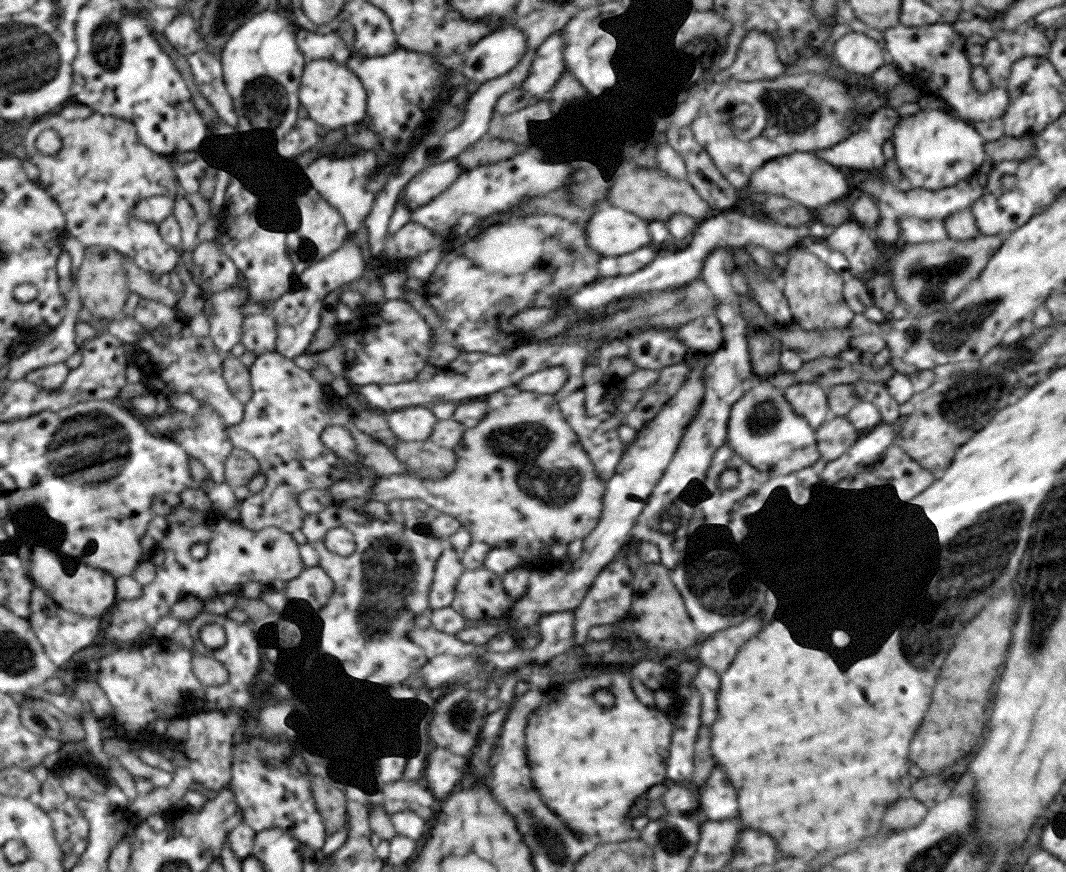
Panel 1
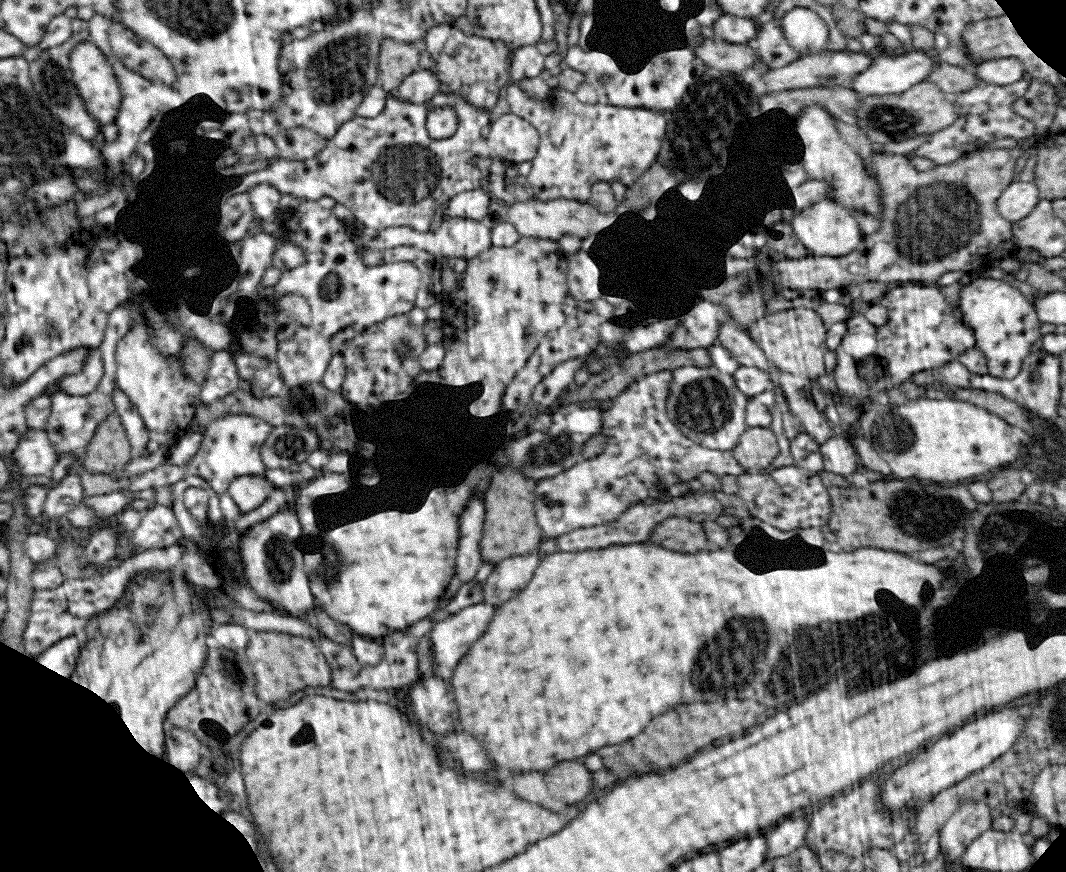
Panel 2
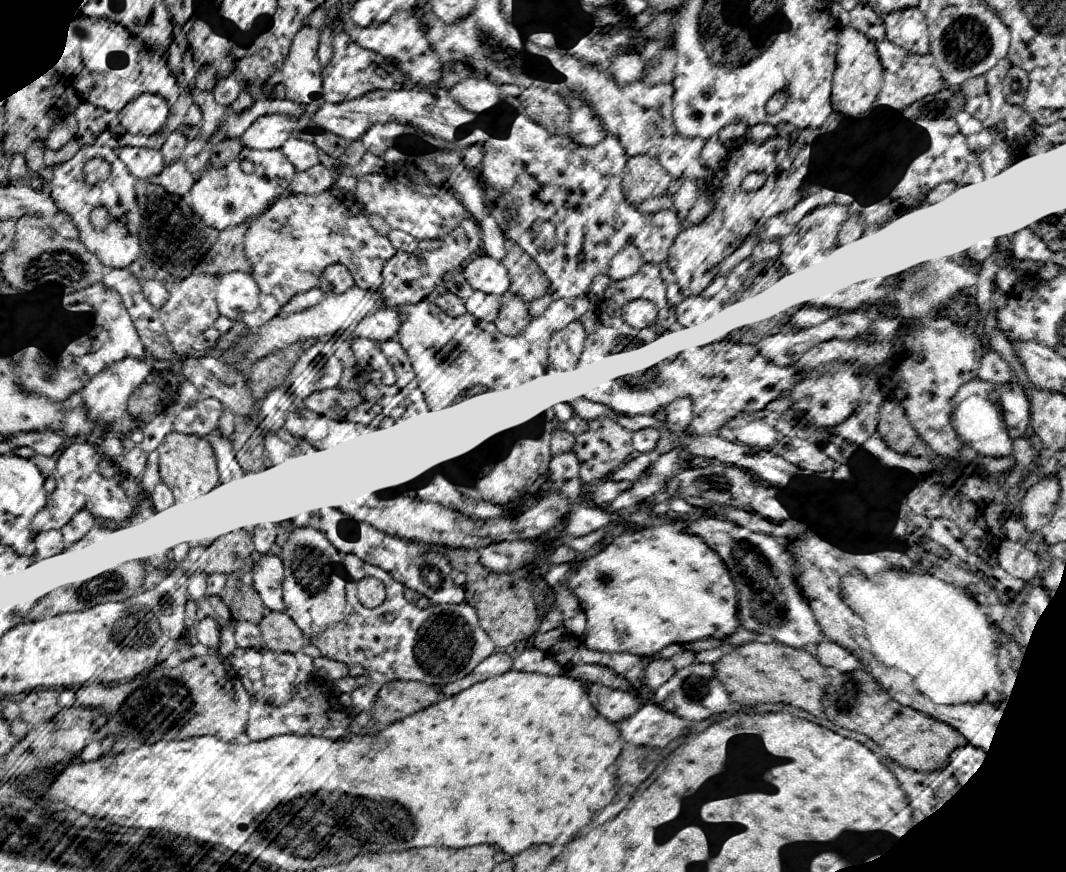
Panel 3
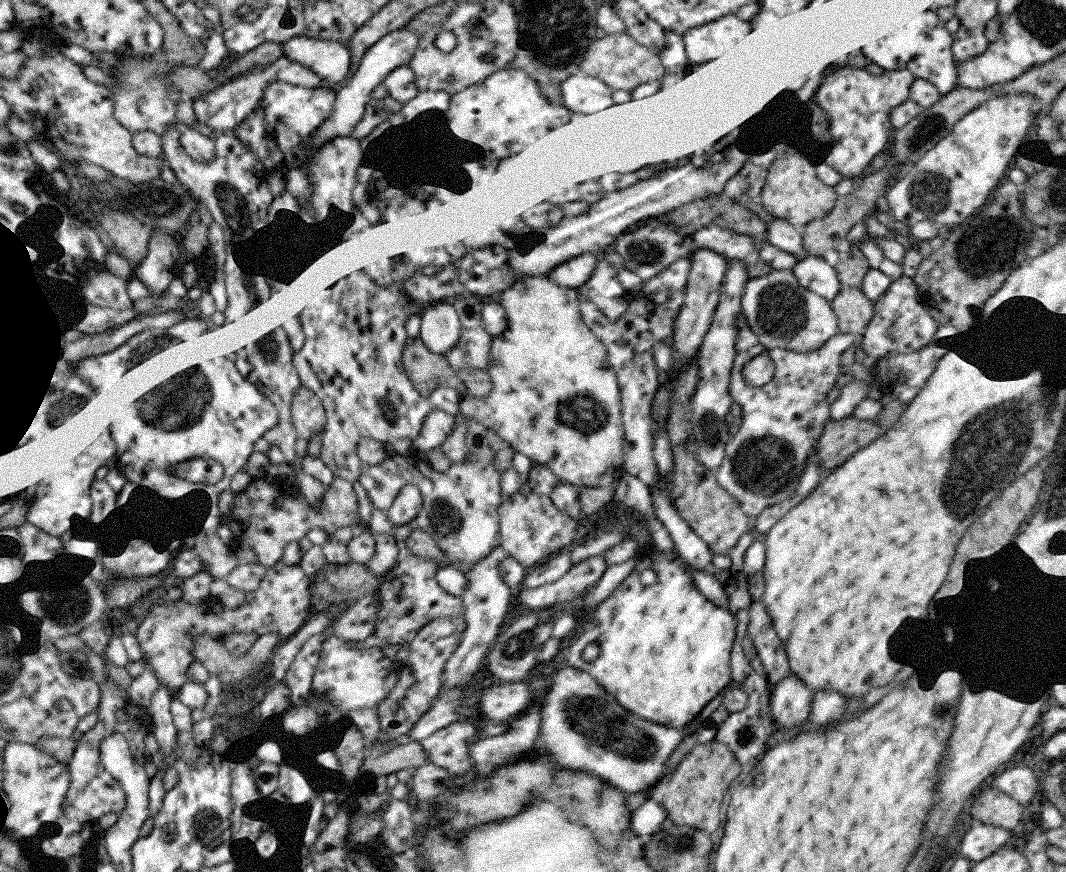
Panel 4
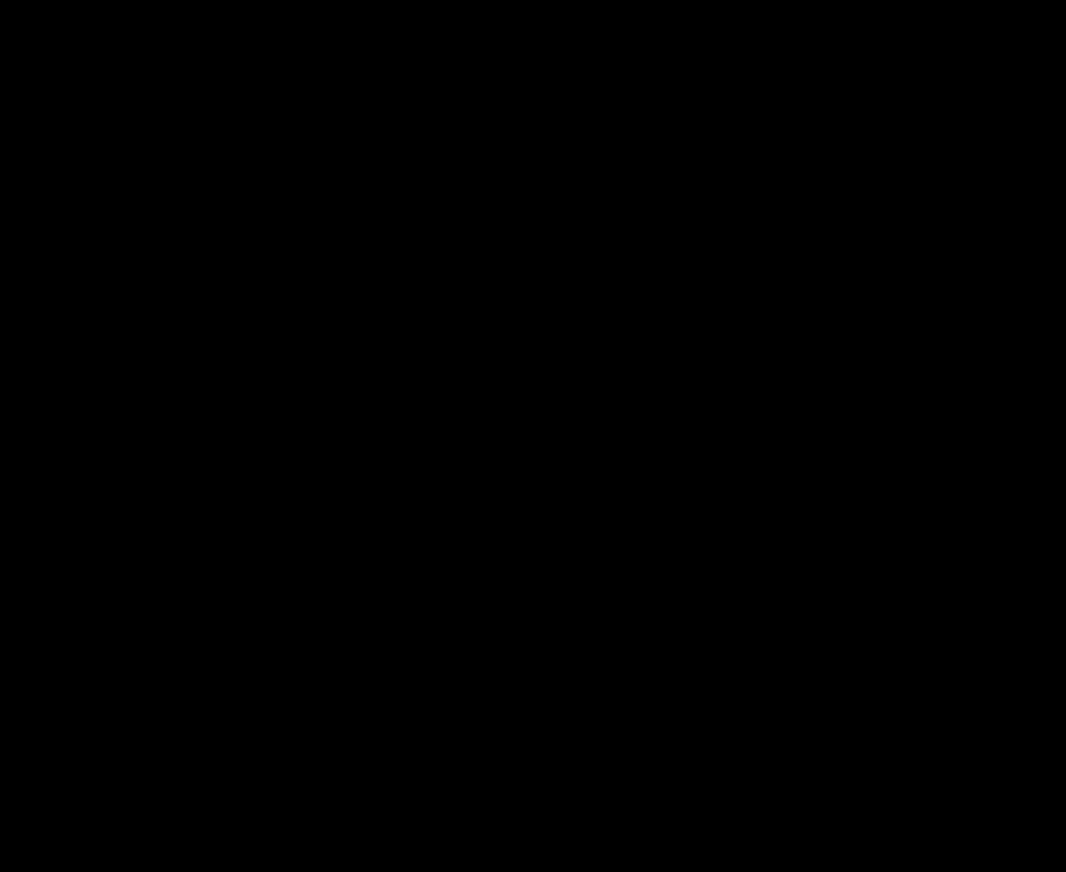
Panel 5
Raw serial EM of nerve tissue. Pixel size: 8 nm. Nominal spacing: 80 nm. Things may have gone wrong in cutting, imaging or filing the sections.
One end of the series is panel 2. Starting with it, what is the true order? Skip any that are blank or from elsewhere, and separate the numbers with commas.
2, 4, 3, 1

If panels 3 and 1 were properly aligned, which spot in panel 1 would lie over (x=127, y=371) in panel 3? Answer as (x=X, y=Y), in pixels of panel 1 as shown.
(x=757, y=178)

